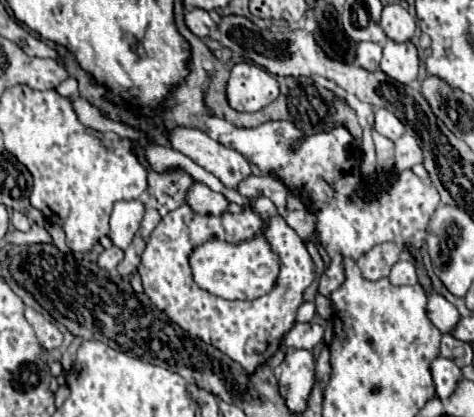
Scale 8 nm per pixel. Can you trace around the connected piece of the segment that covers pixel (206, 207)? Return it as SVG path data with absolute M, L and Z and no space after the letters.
M194 181L194 183L188 187L186 203L188 203L194 211L198 211L200 215L220 215L220 213L228 207L228 201L224 199L224 195L210 191L210 189L208 189L204 183L200 183L200 181Z

